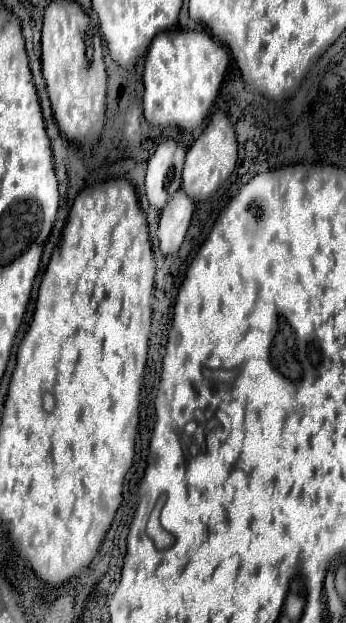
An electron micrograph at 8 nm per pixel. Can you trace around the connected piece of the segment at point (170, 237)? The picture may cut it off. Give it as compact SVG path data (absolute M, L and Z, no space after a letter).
M182 188L164 206L164 212L160 216L158 240L160 240L160 250L166 256L176 254L180 250L192 220L192 212L194 212L194 200Z

